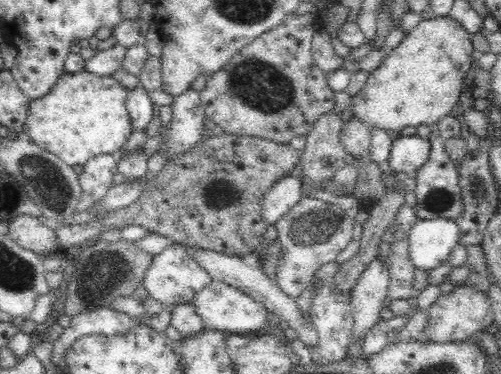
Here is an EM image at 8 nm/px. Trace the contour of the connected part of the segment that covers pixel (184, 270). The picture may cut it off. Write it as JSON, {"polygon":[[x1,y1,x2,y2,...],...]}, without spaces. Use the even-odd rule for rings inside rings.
{"polygon":[[173,243,168,244,160,254,154,256,142,284,149,293,149,297,169,308,179,303,190,303,197,292,201,292,212,280,210,275,190,256,190,250,185,245]]}

